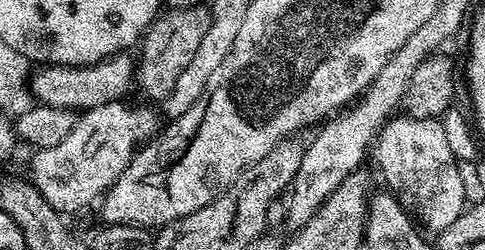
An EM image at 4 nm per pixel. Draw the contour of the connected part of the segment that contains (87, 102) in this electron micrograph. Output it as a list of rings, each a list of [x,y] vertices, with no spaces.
[[[121,52],[105,61],[98,61],[96,65],[48,65],[40,68],[40,73],[38,70],[29,83],[32,98],[41,105],[72,111],[86,111],[120,100],[124,96],[122,93],[133,85],[133,61],[127,56],[126,52]]]

